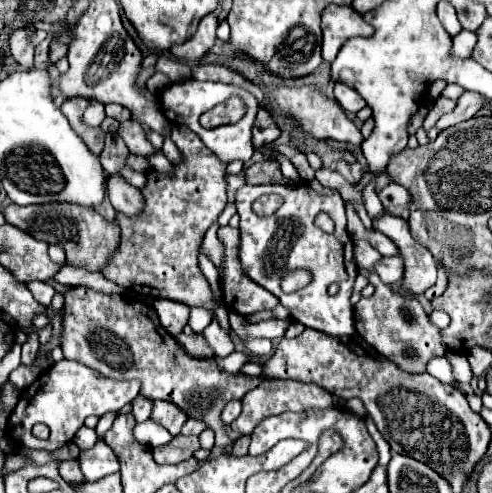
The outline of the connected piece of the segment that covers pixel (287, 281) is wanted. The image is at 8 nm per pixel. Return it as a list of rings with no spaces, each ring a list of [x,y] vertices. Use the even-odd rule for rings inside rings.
[[[301,268],[301,270],[289,270],[283,280],[281,280],[281,290],[291,294],[291,292],[297,292],[301,288],[305,288],[307,284],[311,282],[311,272],[307,268]]]

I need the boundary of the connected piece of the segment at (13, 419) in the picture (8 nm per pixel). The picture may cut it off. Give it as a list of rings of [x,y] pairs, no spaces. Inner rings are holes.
[[[61,360],[55,362],[45,374],[37,378],[33,384],[33,390],[23,390],[17,406],[13,408],[7,424],[7,434],[15,444],[21,444],[25,448],[37,448],[37,450],[57,450],[59,446],[71,442],[75,432],[83,426],[85,418],[95,414],[103,416],[105,412],[117,412],[125,404],[133,402],[139,394],[141,382],[129,380],[119,382],[107,376],[101,376],[97,370],[77,362],[77,360]],[[43,422],[49,426],[51,436],[47,440],[31,440],[31,428]]]

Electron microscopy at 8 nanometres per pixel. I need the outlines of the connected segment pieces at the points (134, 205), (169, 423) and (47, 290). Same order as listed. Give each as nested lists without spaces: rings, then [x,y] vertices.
[[[119,174],[109,176],[107,192],[109,192],[109,200],[117,212],[123,212],[125,216],[131,216],[131,218],[135,218],[143,212],[143,206],[145,206],[143,194],[137,188],[129,186]]]
[[[163,400],[155,402],[151,418],[157,420],[161,426],[165,426],[173,436],[177,436],[181,432],[181,428],[185,426],[185,422],[189,420],[189,416],[185,412],[181,412],[181,408],[177,408],[175,404],[163,402]]]
[[[31,281],[26,284],[37,302],[43,304],[43,306],[49,306],[51,298],[55,296],[53,286],[49,286],[47,282],[41,281]]]

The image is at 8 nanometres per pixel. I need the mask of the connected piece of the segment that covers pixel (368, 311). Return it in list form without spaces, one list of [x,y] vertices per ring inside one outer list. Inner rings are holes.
[[[355,240],[355,262],[359,270],[369,272],[369,282],[375,286],[373,296],[361,298],[355,304],[355,328],[357,334],[373,346],[381,356],[385,356],[389,362],[393,362],[397,368],[405,372],[425,372],[425,366],[431,358],[445,354],[445,344],[441,340],[441,330],[429,320],[419,300],[409,296],[407,292],[391,290],[389,284],[385,284],[375,272],[375,264],[381,260],[381,254],[367,242],[367,240]]]

